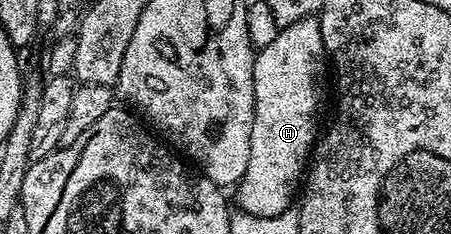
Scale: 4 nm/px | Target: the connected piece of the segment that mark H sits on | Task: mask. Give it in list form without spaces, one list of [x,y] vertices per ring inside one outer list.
[[[305,16],[300,22],[279,28],[276,42],[268,42],[268,46],[257,49],[254,58],[252,146],[248,170],[236,185],[237,207],[241,211],[260,218],[272,218],[295,203],[299,181],[307,171],[319,135],[322,60],[324,64],[326,59],[322,31],[314,16]]]

